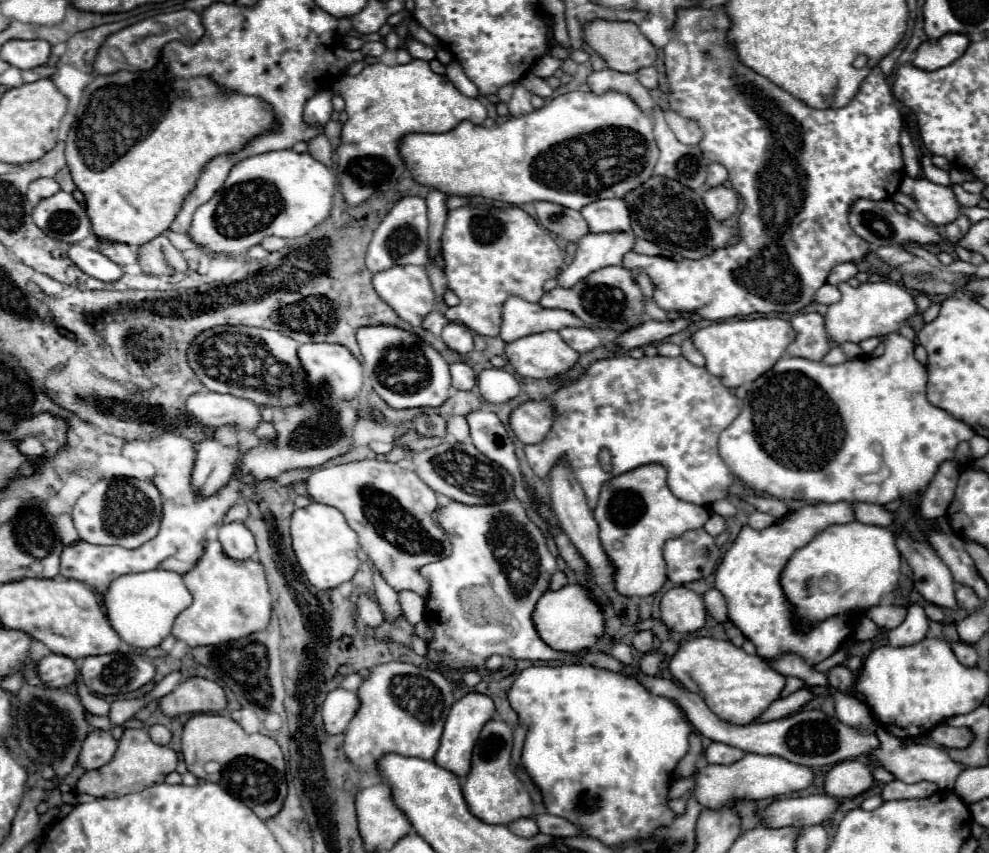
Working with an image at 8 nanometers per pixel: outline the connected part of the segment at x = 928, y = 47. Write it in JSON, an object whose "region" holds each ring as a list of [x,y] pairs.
{"region":[[[948,33],[940,39],[930,39],[924,41],[918,51],[916,57],[912,59],[912,63],[916,67],[922,67],[924,71],[934,71],[934,69],[942,69],[946,65],[952,65],[956,59],[960,59],[964,55],[964,51],[968,49],[970,39],[962,33]]]}

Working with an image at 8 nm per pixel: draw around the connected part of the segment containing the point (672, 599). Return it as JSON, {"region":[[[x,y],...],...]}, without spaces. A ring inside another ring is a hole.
{"region":[[[674,587],[664,593],[660,613],[666,627],[676,633],[694,633],[706,623],[704,601],[688,587]]]}

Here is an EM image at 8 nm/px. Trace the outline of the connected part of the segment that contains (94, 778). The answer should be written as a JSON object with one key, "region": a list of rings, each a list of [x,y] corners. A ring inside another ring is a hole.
{"region":[[[126,729],[124,737],[118,743],[118,751],[110,763],[100,769],[86,771],[84,777],[76,785],[76,793],[88,793],[102,799],[116,799],[128,793],[138,793],[152,785],[164,783],[164,777],[176,769],[178,755],[170,747],[162,747],[150,741],[148,733],[142,729]]]}

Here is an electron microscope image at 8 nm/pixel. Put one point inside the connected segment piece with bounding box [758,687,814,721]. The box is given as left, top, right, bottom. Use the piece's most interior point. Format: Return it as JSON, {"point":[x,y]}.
{"point":[786,706]}

